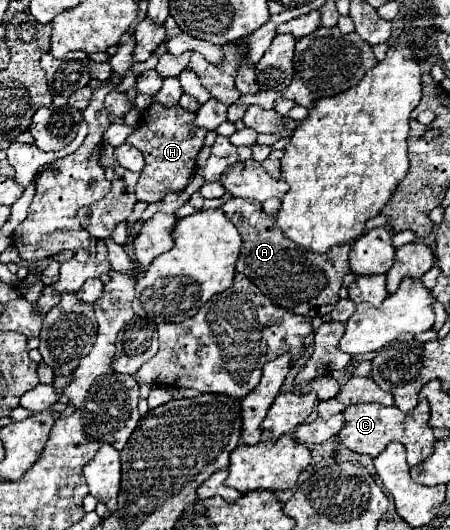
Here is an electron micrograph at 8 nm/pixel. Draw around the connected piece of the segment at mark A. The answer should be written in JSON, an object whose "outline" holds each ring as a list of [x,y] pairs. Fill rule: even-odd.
{"outline":[[[229,199],[221,207],[227,217],[235,223],[243,237],[241,255],[237,261],[237,271],[249,277],[265,297],[287,311],[307,315],[307,317],[323,317],[333,311],[333,305],[339,301],[339,289],[343,285],[343,277],[349,273],[349,245],[335,245],[327,253],[311,253],[299,249],[291,239],[283,237],[283,231],[275,225],[275,215],[267,215],[259,201],[251,199]]]}

